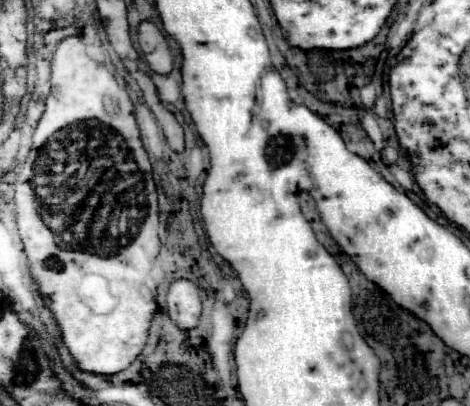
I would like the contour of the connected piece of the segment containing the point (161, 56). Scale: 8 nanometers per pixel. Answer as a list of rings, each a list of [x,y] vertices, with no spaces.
[[[142,22],[138,28],[138,44],[156,74],[170,74],[172,72],[172,54],[166,44],[164,34],[152,24]]]

